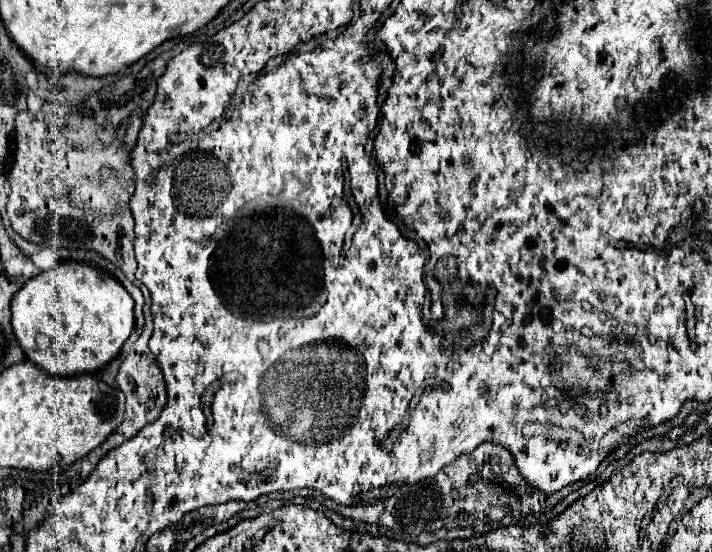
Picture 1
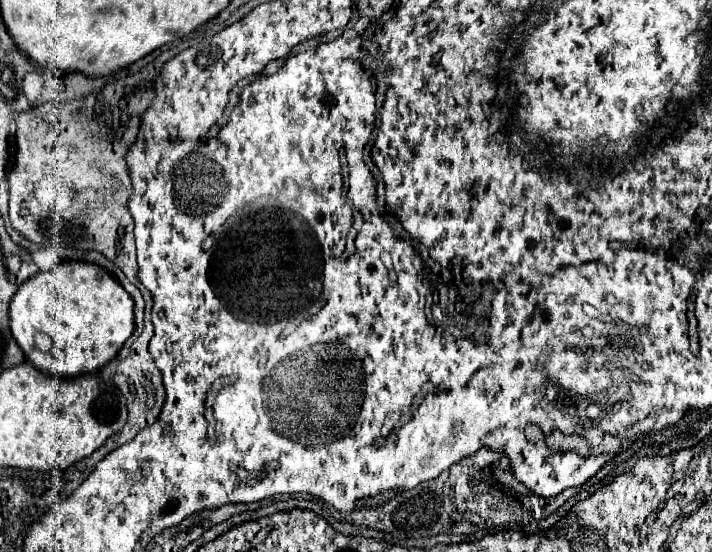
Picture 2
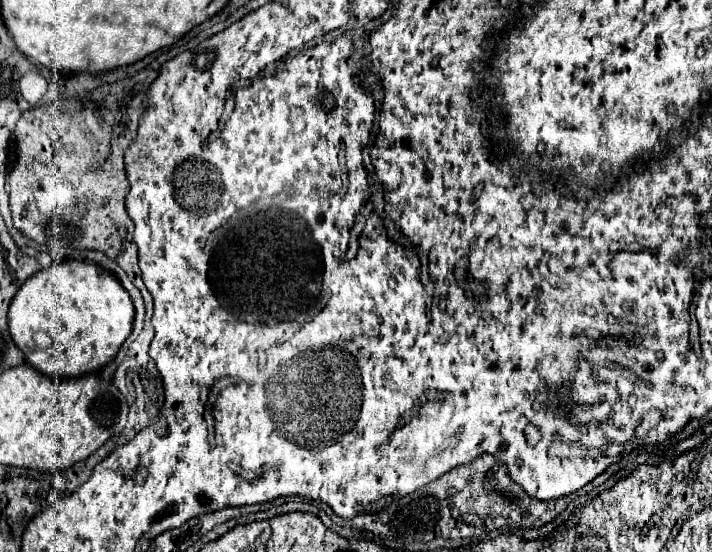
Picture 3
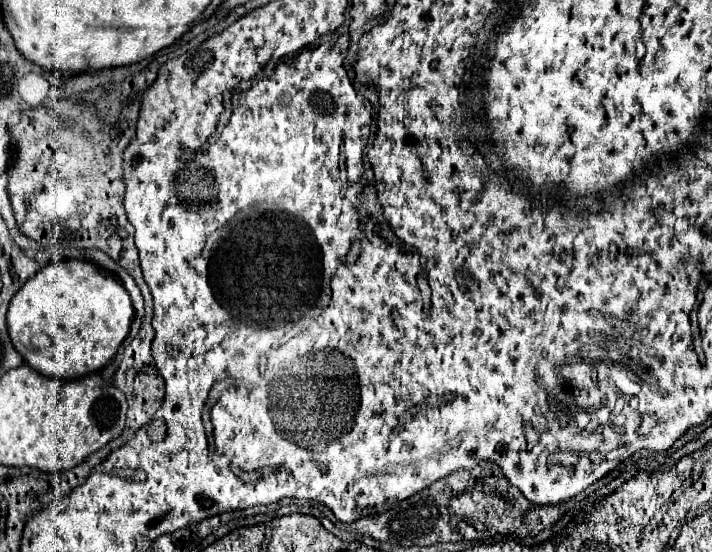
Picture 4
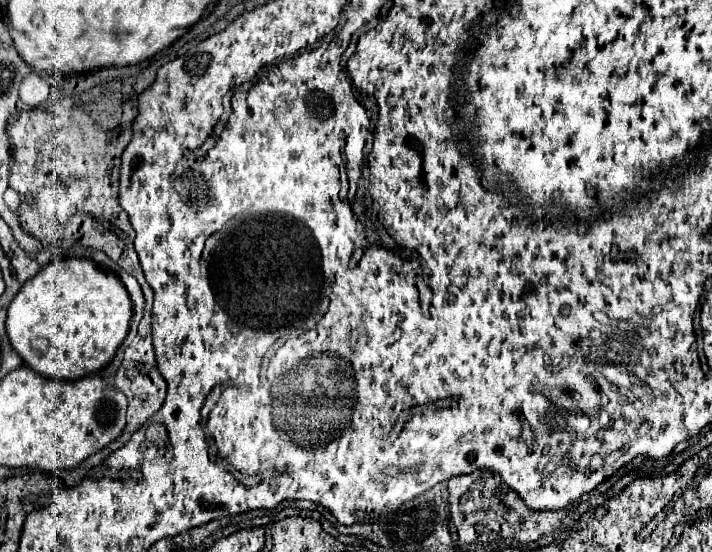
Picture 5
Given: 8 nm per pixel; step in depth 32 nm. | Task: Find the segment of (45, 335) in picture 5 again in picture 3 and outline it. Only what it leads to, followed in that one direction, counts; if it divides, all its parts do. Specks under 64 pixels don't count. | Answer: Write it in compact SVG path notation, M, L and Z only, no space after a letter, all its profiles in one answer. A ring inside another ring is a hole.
M64 260L20 286L8 310L10 334L36 370L74 378L106 366L130 336L134 304L124 286L98 264Z

